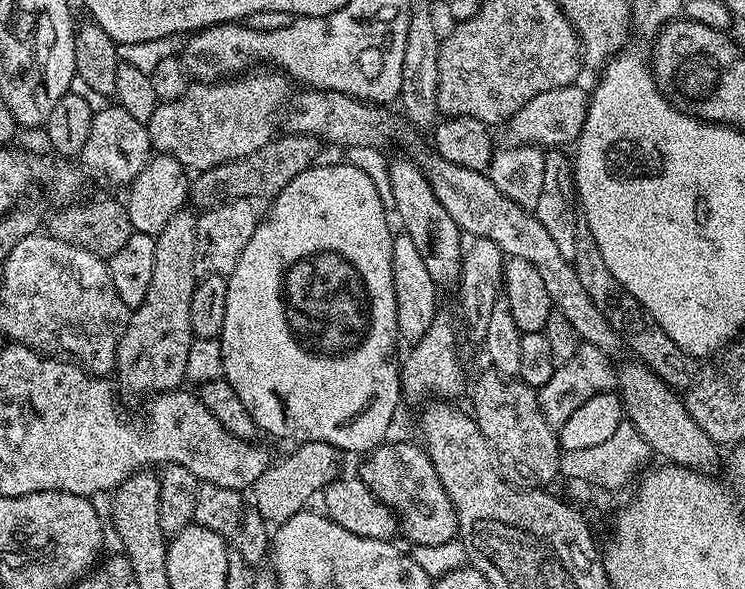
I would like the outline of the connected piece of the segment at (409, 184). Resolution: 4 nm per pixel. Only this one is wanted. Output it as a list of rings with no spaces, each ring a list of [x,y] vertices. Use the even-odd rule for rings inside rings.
[[[411,158],[393,159],[388,165],[390,174],[390,190],[394,190],[394,202],[391,207],[400,215],[403,231],[414,238],[414,247],[422,254],[422,262],[426,262],[426,270],[430,270],[430,278],[438,286],[455,285],[460,279],[460,262],[464,258],[465,245],[460,244],[462,233],[458,222],[450,218],[450,213],[434,194],[430,182],[425,178],[423,170]]]

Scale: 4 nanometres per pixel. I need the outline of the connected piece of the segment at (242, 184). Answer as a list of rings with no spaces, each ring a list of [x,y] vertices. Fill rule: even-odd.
[[[295,134],[277,135],[262,150],[254,150],[254,154],[246,154],[237,160],[214,166],[205,172],[197,172],[190,180],[190,200],[197,204],[197,209],[217,208],[226,202],[235,200],[252,200],[256,196],[275,198],[280,191],[298,174],[317,163],[316,155],[322,149],[321,141],[314,136],[297,136]]]

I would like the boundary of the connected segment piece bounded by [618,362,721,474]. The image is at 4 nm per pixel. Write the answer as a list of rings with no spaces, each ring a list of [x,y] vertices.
[[[621,363],[618,368],[618,395],[626,420],[637,428],[651,451],[656,456],[660,455],[661,461],[693,468],[696,472],[715,473],[721,449],[712,441],[710,434],[690,418],[690,410],[684,405],[681,393],[662,382],[662,378],[658,378],[658,374],[646,365],[631,363]]]

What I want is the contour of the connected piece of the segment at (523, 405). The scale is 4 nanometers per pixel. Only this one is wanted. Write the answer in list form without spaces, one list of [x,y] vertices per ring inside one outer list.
[[[485,370],[477,378],[476,385],[473,388],[471,385],[470,396],[471,392],[472,404],[476,407],[475,420],[493,448],[494,454],[497,455],[501,474],[516,488],[547,489],[548,483],[554,478],[557,479],[562,449],[553,425],[548,424],[542,414],[537,389],[530,387],[519,378],[509,378],[500,375],[499,372]]]

